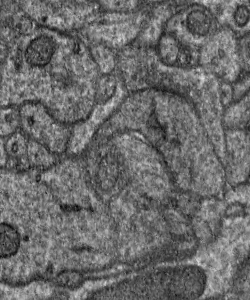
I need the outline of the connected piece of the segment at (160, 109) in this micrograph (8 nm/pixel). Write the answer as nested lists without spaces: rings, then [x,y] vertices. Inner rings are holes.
[[[147,89],[129,94],[119,109],[99,128],[93,144],[110,142],[113,136],[123,132],[138,133],[159,151],[178,191],[190,192],[200,198],[222,195],[226,188],[225,169],[214,152],[195,107],[185,97],[158,89]]]

